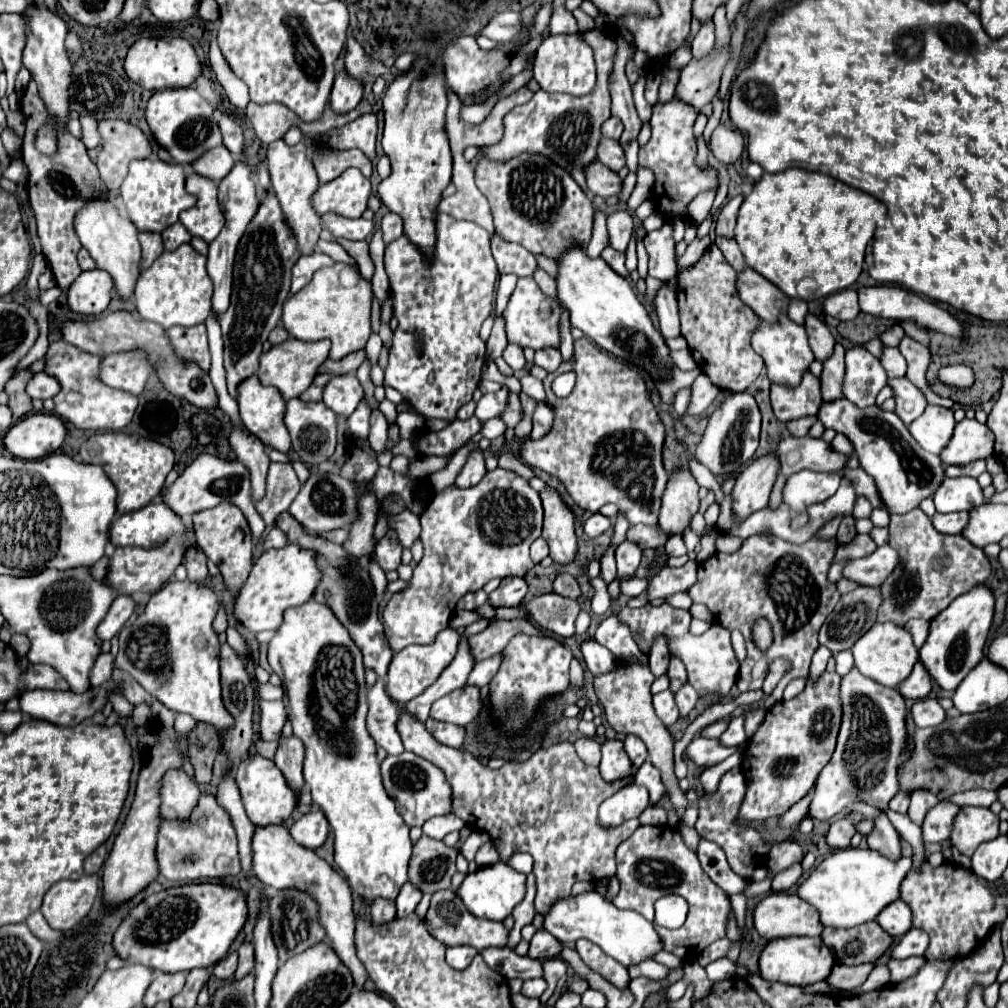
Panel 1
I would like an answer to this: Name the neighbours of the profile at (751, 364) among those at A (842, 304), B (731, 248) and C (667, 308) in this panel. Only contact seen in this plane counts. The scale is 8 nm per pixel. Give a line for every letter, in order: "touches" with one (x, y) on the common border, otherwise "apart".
A: apart
B: touches (724, 257)
C: touches (678, 311)

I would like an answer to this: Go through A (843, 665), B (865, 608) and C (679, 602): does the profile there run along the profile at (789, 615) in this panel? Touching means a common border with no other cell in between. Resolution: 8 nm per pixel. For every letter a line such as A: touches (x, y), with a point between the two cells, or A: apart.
A: apart
B: touches (826, 618)
C: touches (690, 597)

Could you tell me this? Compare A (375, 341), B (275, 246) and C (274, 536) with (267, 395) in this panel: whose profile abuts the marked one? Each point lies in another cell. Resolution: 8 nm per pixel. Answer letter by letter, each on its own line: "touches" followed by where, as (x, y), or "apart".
A: apart
B: touches (240, 383)
C: apart

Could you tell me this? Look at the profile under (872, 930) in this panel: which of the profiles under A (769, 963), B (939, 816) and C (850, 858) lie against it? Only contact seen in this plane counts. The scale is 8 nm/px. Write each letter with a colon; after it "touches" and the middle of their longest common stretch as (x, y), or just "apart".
A: touches (828, 948)
B: apart
C: touches (850, 927)

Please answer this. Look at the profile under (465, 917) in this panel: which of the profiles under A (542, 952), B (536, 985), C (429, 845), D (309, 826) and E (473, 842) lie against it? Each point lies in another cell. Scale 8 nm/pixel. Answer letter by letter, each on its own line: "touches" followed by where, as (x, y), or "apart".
A: apart
B: apart
C: touches (440, 889)
D: apart
E: apart

